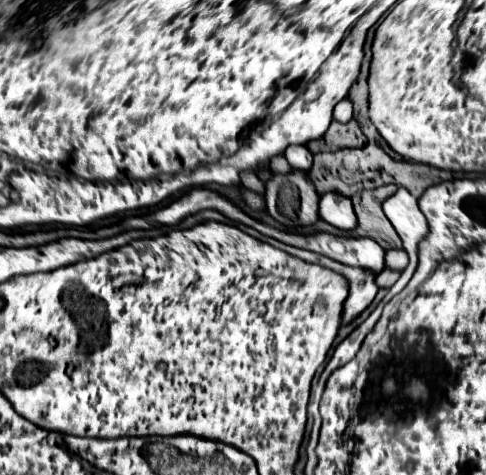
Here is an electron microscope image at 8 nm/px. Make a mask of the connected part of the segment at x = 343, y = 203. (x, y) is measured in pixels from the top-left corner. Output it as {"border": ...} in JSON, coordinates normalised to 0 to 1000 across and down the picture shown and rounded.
{"border":[[[671,404],[658,421],[658,455],[675,472],[700,484],[728,484],[733,480],[733,451],[724,438],[724,421],[695,404]]]}

